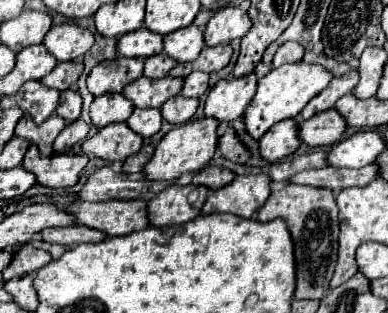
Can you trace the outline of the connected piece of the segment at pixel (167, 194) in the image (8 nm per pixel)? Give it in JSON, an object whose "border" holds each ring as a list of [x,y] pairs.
{"border":[[[170,184],[148,202],[150,226],[164,228],[170,224],[184,224],[188,220],[194,220],[200,214],[206,196],[208,188],[204,186]]]}

